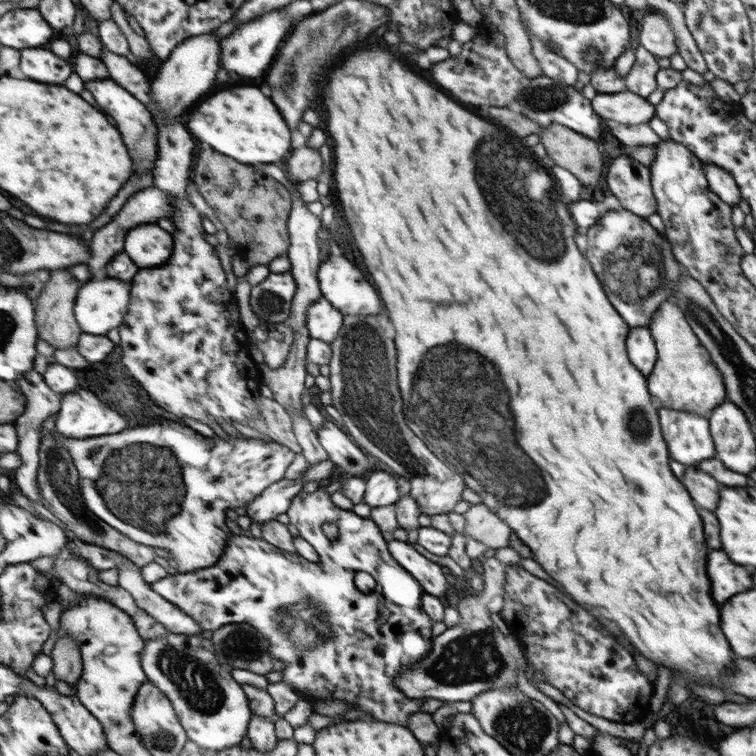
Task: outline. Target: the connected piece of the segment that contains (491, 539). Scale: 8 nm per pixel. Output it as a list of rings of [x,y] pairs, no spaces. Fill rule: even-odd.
[[[482,503],[470,504],[462,515],[465,521],[463,532],[469,538],[485,544],[487,548],[503,548],[508,545],[511,529],[497,515],[489,511]]]

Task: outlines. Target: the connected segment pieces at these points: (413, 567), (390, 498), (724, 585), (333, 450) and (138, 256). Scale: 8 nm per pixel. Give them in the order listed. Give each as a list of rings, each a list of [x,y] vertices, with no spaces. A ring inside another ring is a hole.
[[[390,537],[387,538],[387,548],[391,552],[393,560],[396,560],[397,564],[405,569],[405,572],[417,580],[425,593],[435,597],[445,594],[447,580],[437,564],[433,564],[427,558],[423,558],[421,554],[417,554],[409,544]]]
[[[375,471],[364,480],[363,503],[370,508],[393,505],[399,501],[396,476],[385,471]]]
[[[713,550],[709,554],[709,576],[713,576],[713,592],[717,592],[717,604],[723,604],[733,594],[745,592],[753,586],[745,568],[727,560],[725,552]]]
[[[324,420],[316,430],[318,443],[342,476],[362,476],[369,469],[367,454],[335,422]]]
[[[145,223],[127,234],[125,250],[139,268],[155,268],[164,266],[172,258],[175,244],[172,233],[160,228],[157,223]]]

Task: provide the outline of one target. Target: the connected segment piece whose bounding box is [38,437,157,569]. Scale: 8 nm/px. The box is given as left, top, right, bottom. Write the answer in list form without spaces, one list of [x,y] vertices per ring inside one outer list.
[[[45,437],[40,446],[40,469],[38,474],[41,494],[45,498],[45,507],[67,526],[81,541],[102,546],[120,552],[121,555],[129,558],[141,569],[155,560],[155,547],[135,543],[122,533],[119,533],[113,526],[100,520],[89,509],[86,504],[82,488],[80,487],[80,472],[72,459],[67,447],[60,445],[55,439]]]

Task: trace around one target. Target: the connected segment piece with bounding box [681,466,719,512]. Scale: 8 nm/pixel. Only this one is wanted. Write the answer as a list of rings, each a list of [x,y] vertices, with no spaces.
[[[687,466],[681,480],[685,480],[685,488],[689,488],[689,492],[693,492],[693,500],[697,500],[697,506],[701,506],[709,512],[715,510],[719,484],[711,476]]]

